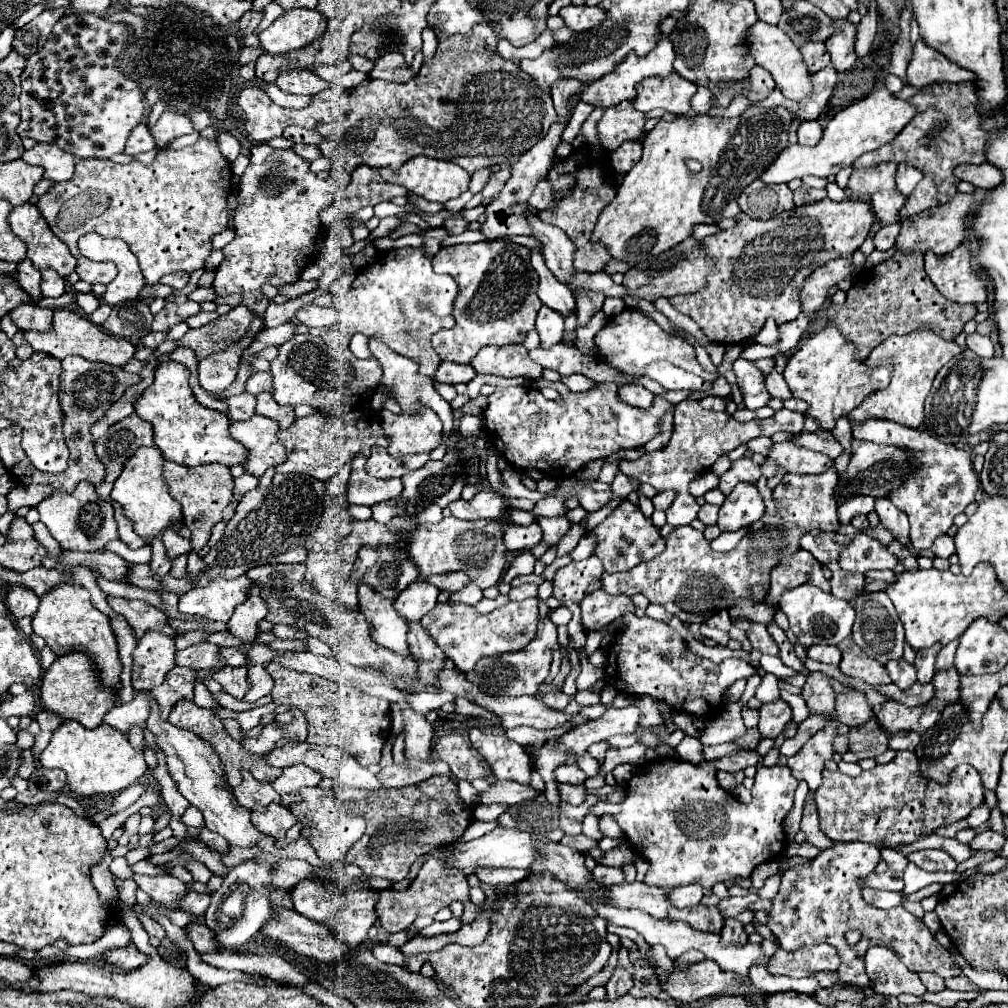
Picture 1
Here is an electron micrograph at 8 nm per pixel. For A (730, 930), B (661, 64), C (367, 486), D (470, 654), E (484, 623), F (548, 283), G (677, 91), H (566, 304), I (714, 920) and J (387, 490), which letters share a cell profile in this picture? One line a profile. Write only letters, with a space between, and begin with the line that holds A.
A
B
C J
D E
F H
G
I

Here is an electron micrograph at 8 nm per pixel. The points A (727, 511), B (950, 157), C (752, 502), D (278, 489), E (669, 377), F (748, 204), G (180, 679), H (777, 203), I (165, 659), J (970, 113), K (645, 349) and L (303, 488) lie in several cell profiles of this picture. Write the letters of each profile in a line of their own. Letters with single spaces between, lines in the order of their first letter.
A C
B J
D L
E
F H
G
I
K

